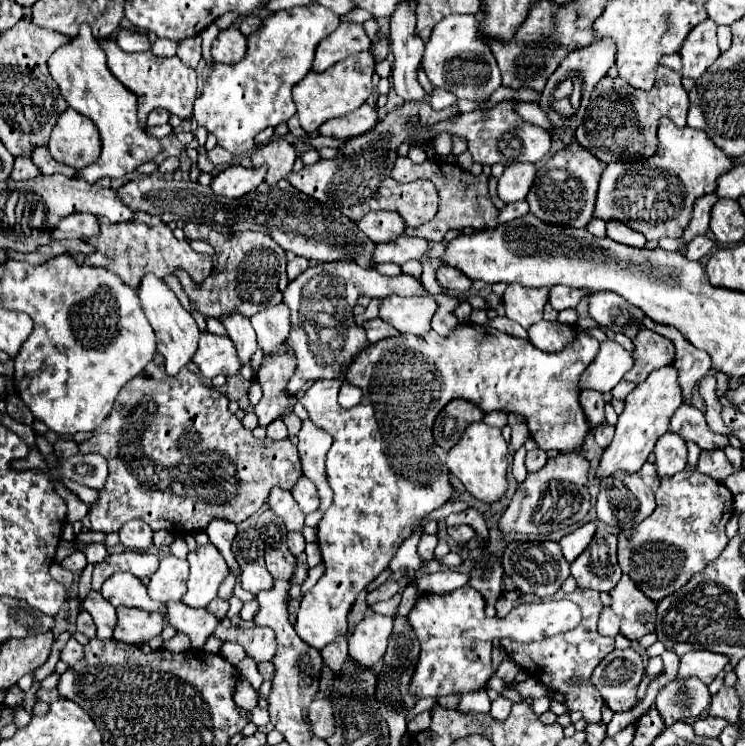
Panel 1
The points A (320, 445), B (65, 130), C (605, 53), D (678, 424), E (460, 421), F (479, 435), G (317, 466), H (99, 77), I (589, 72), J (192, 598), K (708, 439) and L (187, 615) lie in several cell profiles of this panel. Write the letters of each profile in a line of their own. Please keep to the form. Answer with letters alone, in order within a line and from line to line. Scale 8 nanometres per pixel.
A G
B
C I
D K
E
F
H
J
L

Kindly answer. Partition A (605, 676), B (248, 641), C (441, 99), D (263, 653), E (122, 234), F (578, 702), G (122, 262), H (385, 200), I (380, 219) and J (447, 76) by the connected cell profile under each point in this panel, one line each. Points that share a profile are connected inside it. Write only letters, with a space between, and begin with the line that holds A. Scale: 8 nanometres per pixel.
A
B D
C
E G
F
H
I
J

